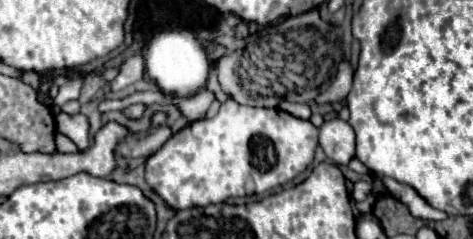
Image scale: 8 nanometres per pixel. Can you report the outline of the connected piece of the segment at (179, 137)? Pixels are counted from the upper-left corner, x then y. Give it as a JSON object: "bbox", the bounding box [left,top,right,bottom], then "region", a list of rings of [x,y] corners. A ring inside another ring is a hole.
{"bbox":[144,99,318,211],"region":[[[228,99],[212,119],[200,119],[186,125],[174,133],[156,153],[152,153],[146,161],[144,179],[176,211],[204,207],[210,203],[224,203],[226,199],[260,195],[264,191],[290,183],[312,165],[316,147],[318,129],[310,121],[298,119],[282,109],[250,107]]]}

